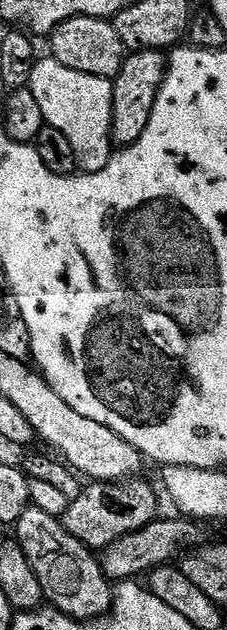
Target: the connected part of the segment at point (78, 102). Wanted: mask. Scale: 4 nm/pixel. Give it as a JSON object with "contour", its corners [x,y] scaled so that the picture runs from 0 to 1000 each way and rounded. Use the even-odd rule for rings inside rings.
{"contour":[[[238,89],[154,95],[132,121],[132,141],[189,176],[198,197],[247,202],[247,208],[300,221],[344,254],[339,267],[370,275],[458,271],[476,265],[511,232],[485,216],[493,208],[493,160],[502,130],[441,119],[374,117],[370,113],[282,106]]]}

